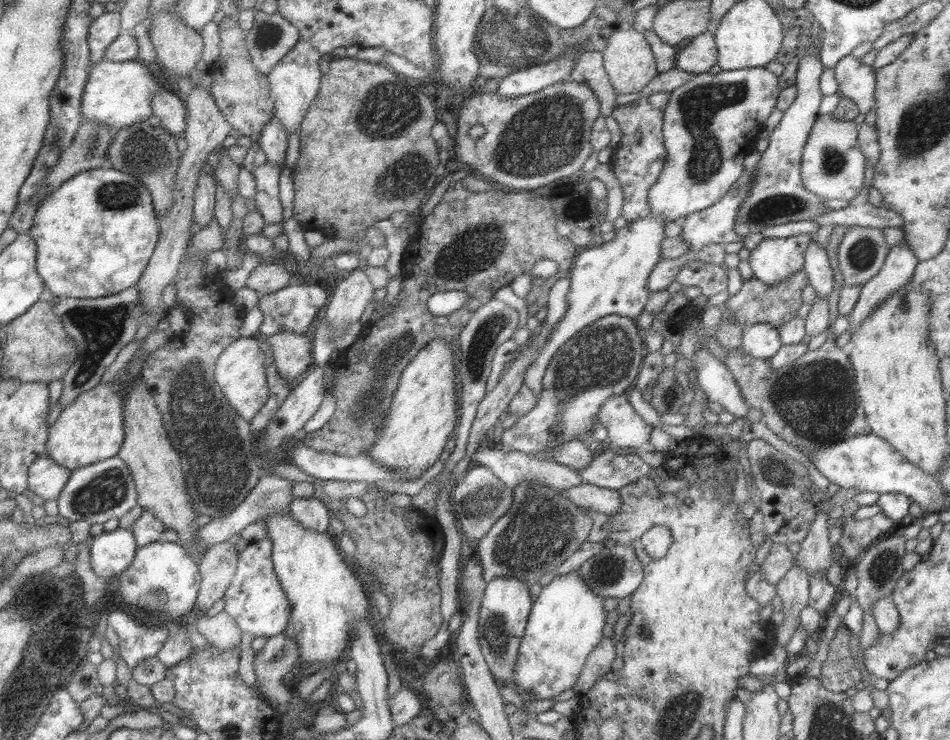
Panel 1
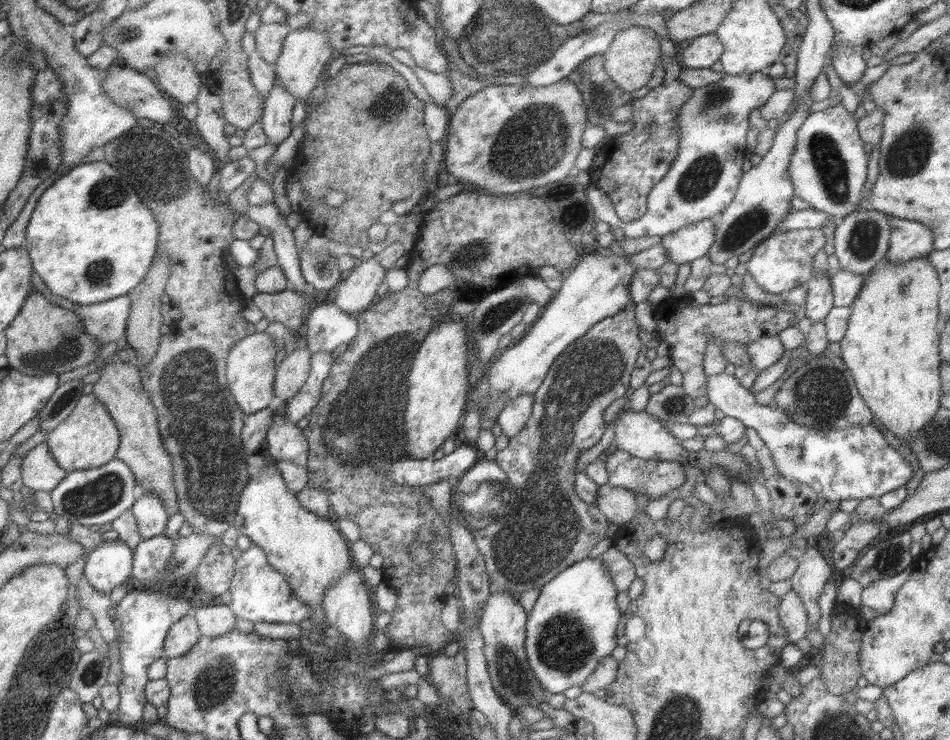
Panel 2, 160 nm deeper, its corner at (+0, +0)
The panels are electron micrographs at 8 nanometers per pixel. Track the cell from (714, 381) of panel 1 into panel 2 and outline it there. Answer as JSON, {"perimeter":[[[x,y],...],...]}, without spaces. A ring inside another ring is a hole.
{"perimeter":[[[724,372],[708,376],[706,387],[708,402],[717,410],[721,410],[724,416],[737,418],[745,428],[752,428],[758,433],[783,479],[807,485],[826,502],[879,498],[886,492],[905,486],[914,476],[909,463],[887,444],[871,422],[826,430],[797,424],[784,408],[773,403],[766,406],[755,403],[753,394],[743,388],[733,375]]]}

